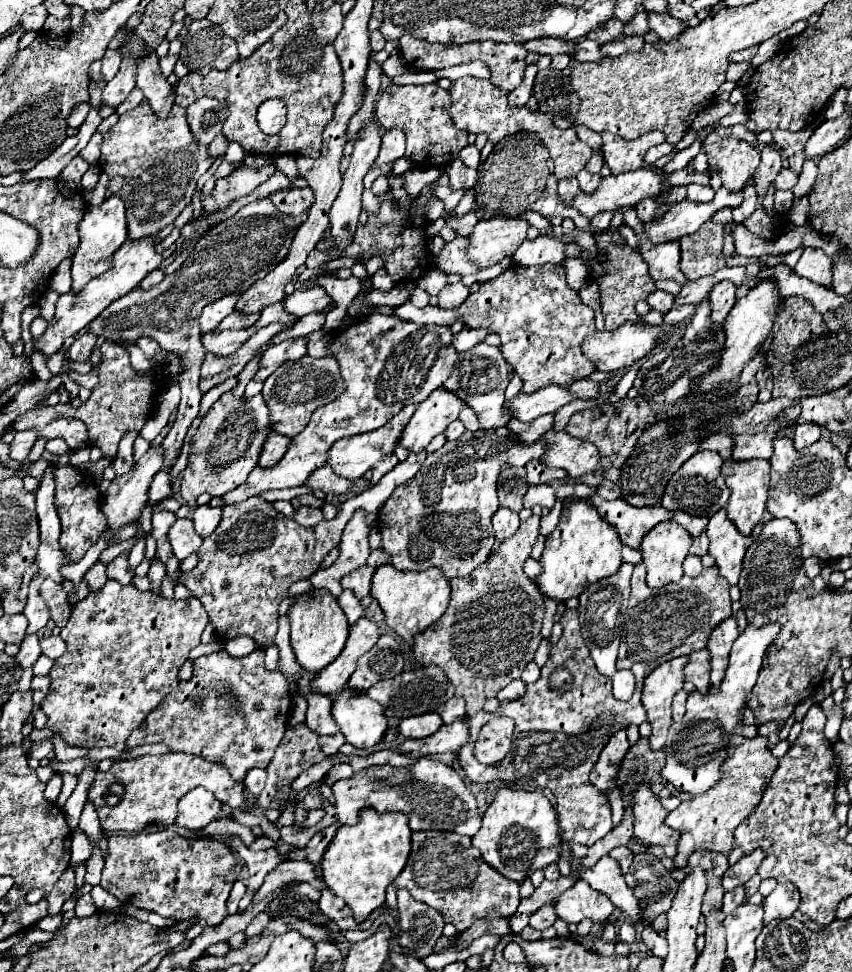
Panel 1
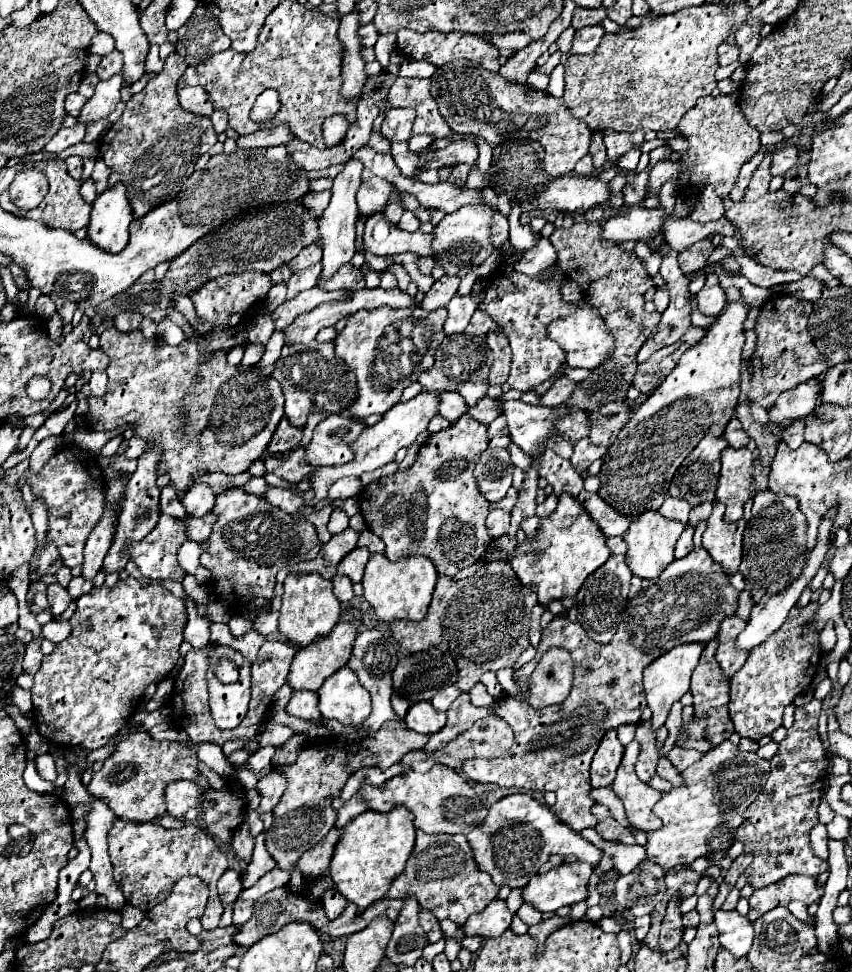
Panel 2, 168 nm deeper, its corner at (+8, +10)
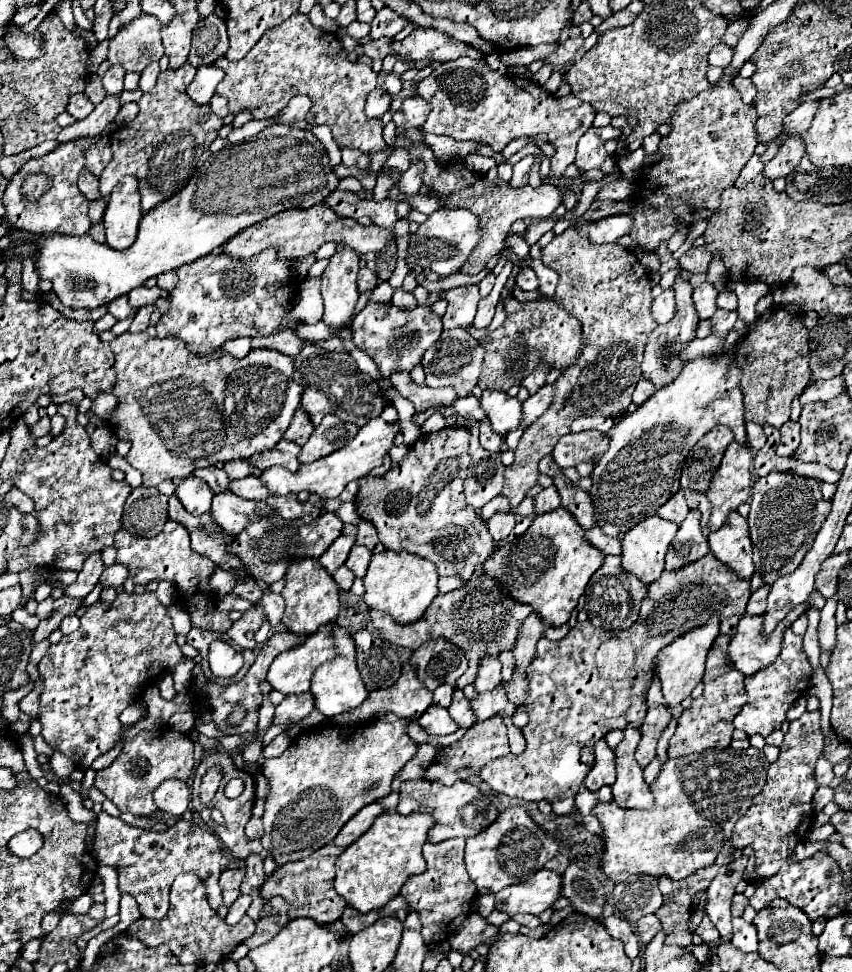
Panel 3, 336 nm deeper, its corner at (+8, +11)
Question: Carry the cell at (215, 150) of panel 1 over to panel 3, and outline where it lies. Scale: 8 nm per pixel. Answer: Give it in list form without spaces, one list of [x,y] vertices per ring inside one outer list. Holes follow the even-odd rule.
[[[215,94],[213,98],[211,98],[211,110],[215,110],[215,114],[219,114],[221,118],[225,118],[227,114],[229,114],[229,108],[227,108],[227,98],[223,98],[223,96],[219,96],[219,94]]]

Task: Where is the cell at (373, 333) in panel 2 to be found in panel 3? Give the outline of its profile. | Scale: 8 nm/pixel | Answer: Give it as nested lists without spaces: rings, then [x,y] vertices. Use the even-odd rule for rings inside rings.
[[[367,304],[355,316],[351,330],[353,330],[353,344],[375,360],[375,364],[379,366],[379,370],[387,380],[391,370],[411,372],[413,366],[421,362],[423,352],[431,348],[443,332],[441,318],[429,306],[417,306],[415,310],[401,310],[397,306],[385,304]]]

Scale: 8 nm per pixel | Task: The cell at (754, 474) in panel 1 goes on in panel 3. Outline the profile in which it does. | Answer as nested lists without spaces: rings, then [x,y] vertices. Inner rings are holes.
[[[731,442],[723,454],[723,460],[717,472],[711,478],[707,498],[711,502],[711,518],[709,528],[719,530],[727,514],[737,510],[747,498],[751,490],[751,452],[747,446],[739,442]]]

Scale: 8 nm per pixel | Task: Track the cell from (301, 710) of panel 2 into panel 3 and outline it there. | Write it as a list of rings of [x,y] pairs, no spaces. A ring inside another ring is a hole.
[[[305,692],[305,694],[289,694],[277,706],[273,724],[285,724],[289,720],[303,720],[307,714],[311,714],[311,710],[315,710],[315,702],[311,698],[311,692]]]

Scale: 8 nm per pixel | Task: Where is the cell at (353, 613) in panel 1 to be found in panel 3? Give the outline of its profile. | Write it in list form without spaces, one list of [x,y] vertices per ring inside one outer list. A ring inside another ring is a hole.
[[[341,566],[341,568],[333,574],[333,580],[335,580],[343,590],[349,590],[351,584],[353,584],[353,580],[355,580],[355,574],[353,574],[347,566]]]

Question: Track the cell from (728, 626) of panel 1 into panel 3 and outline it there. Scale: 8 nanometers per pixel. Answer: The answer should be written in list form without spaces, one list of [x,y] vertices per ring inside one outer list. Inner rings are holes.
[[[805,604],[795,606],[771,634],[761,632],[765,622],[763,616],[743,616],[739,622],[739,630],[731,638],[729,646],[729,656],[733,660],[733,666],[745,676],[751,676],[757,674],[761,668],[773,664],[781,652],[785,628],[789,628],[805,610],[807,610]]]

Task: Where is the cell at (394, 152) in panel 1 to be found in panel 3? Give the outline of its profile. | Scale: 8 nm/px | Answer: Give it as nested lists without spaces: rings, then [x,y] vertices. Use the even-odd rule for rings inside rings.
[[[413,96],[413,98],[405,98],[401,108],[395,112],[393,122],[397,124],[397,128],[407,130],[407,128],[421,128],[427,120],[431,106],[427,106],[427,102],[423,102],[423,98]]]

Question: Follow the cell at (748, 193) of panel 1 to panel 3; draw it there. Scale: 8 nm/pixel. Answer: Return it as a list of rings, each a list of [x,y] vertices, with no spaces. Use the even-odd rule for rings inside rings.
[[[753,154],[751,156],[751,160],[747,162],[747,166],[743,168],[743,172],[739,174],[739,178],[737,178],[737,182],[735,182],[735,186],[737,188],[745,188],[759,172],[763,170],[763,162],[761,162],[761,156],[757,156],[757,154]]]

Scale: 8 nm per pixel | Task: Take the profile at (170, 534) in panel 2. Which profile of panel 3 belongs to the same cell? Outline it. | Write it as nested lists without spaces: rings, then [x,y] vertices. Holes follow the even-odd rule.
[[[167,520],[163,530],[155,538],[149,538],[149,540],[133,536],[127,530],[119,530],[115,534],[115,548],[117,548],[117,562],[127,566],[129,576],[133,578],[135,584],[149,584],[153,580],[173,582],[173,586],[177,588],[177,600],[183,600],[183,608],[191,614],[191,622],[195,628],[213,630],[219,634],[223,634],[231,628],[233,622],[229,618],[229,612],[217,610],[217,606],[215,606],[217,600],[215,600],[213,592],[209,590],[209,578],[211,578],[215,566],[211,564],[209,558],[203,558],[191,550],[189,534],[181,524]],[[197,596],[209,598],[207,606],[205,606],[205,600],[195,600]]]

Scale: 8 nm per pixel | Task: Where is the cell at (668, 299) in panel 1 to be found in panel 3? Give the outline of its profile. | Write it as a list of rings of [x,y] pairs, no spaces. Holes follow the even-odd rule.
[[[665,290],[661,296],[657,296],[653,300],[651,312],[653,312],[653,318],[659,324],[669,322],[675,316],[675,292],[673,290]]]

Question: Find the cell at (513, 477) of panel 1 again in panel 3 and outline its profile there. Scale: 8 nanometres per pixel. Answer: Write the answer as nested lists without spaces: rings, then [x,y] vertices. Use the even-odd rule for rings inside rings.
[[[477,430],[471,434],[471,466],[465,478],[465,500],[471,508],[479,510],[491,498],[501,494],[503,488],[503,470],[505,466],[499,460],[499,452],[491,454],[479,446]]]

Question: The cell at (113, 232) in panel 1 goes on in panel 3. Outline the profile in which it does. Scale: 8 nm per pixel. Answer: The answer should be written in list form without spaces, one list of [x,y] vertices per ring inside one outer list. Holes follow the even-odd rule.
[[[125,176],[109,196],[103,226],[107,230],[107,244],[115,250],[129,248],[137,238],[141,220],[139,180]]]

